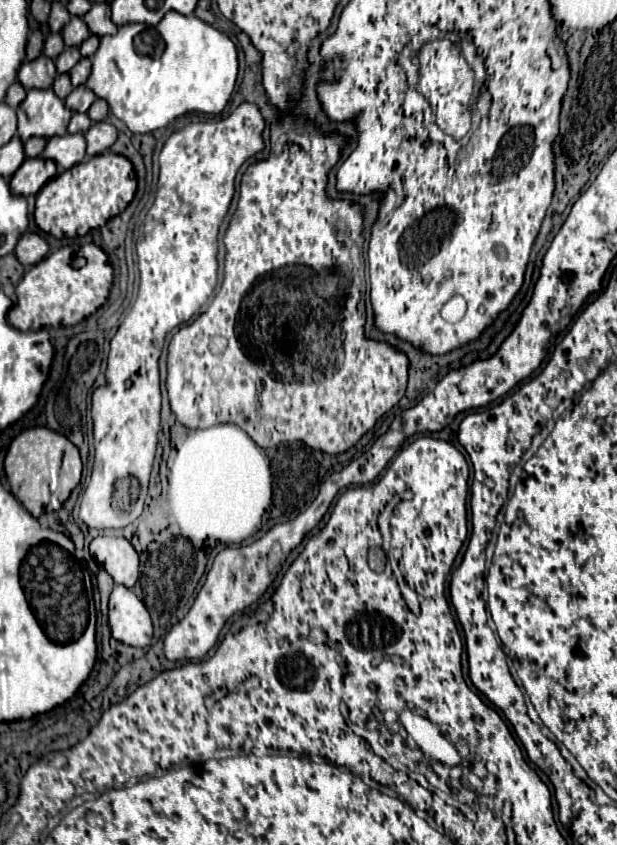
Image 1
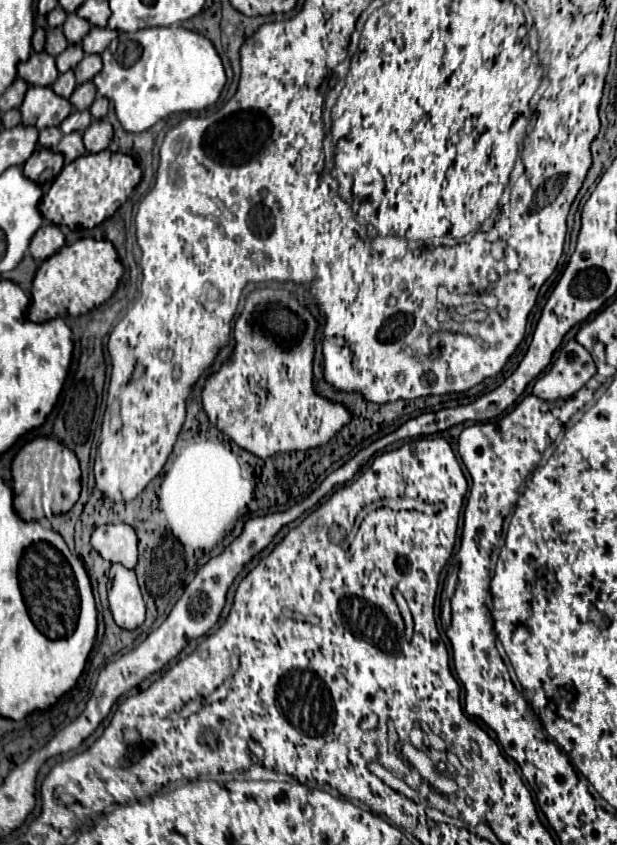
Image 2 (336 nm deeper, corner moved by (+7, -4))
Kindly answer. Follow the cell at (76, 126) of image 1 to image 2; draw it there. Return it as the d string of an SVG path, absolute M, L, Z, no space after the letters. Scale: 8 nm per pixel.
M74 110L74 112L60 124L60 130L62 130L64 134L84 132L84 130L90 126L90 122L92 122L92 116L90 116L88 110L84 110L84 112L76 112L76 110Z

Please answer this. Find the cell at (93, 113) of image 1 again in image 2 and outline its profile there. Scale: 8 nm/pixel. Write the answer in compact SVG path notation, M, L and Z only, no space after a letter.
M98 96L94 100L94 104L90 106L90 114L94 120L102 120L106 116L106 112L108 112L108 100L104 96Z

